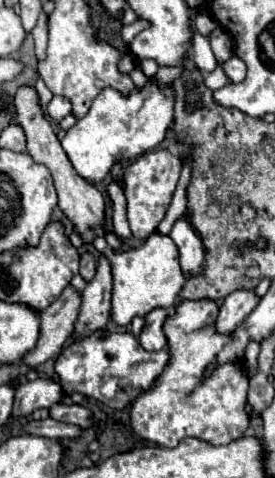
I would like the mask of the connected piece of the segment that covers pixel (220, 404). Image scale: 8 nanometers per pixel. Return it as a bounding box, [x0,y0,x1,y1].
[132,299,248,447]

